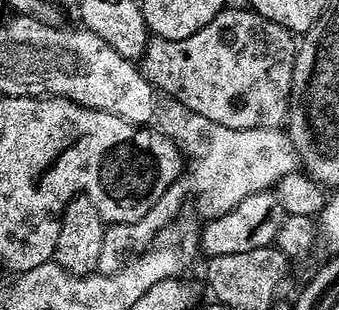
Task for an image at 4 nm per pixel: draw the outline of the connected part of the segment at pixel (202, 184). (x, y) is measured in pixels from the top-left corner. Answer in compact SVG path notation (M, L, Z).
M199 114L196 116L196 138L184 138L181 153L194 159L190 172L185 171L172 182L145 216L134 222L111 223L105 227L98 258L99 273L112 273L122 267L124 258L147 249L155 234L181 213L185 198L196 196L201 219L217 218L232 211L246 196L275 187L282 176L297 173L302 164L291 135L279 127L228 128Z

